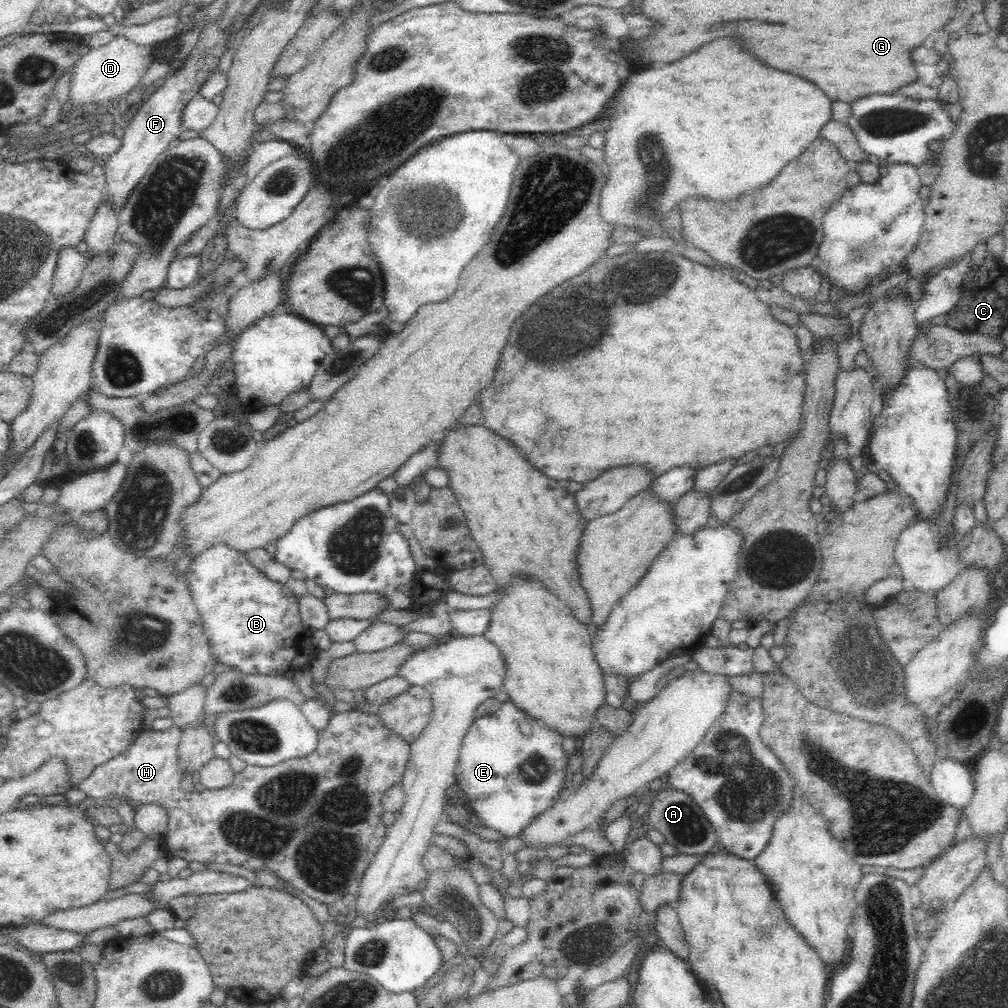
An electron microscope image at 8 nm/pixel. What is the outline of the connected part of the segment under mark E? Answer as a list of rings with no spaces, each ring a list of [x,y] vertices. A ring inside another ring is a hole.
[[[512,701],[503,702],[494,714],[478,718],[471,724],[462,741],[455,766],[455,780],[465,794],[468,807],[472,807],[472,813],[484,823],[484,827],[498,831],[505,838],[518,837],[524,827],[550,808],[552,801],[564,788],[566,764],[569,761],[562,749],[562,741],[562,735],[556,729],[546,727],[538,719],[528,716]]]

